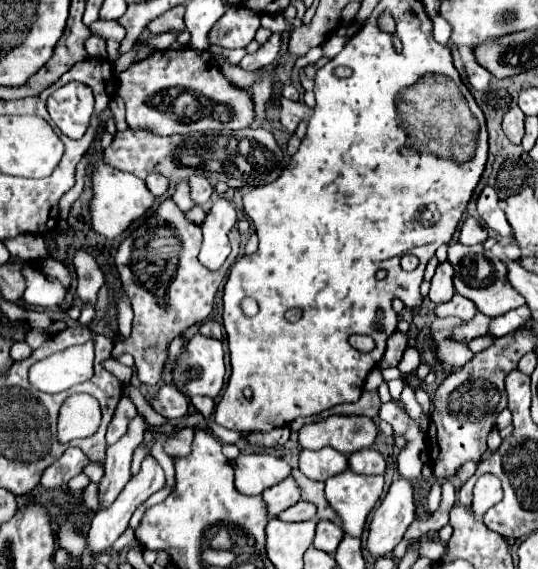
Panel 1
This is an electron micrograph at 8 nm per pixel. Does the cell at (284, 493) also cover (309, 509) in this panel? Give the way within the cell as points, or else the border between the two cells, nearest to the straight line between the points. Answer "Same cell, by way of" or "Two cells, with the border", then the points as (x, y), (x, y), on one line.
Two cells, with the border (278, 518), (278, 516), (283, 511), (286, 511), (289, 507), (293, 507), (295, 503), (298, 503), (301, 500)

